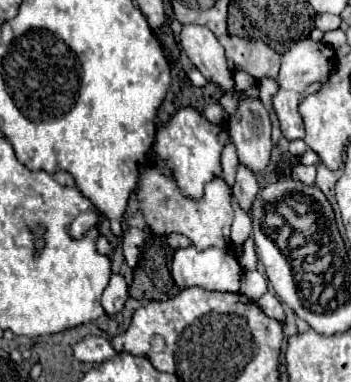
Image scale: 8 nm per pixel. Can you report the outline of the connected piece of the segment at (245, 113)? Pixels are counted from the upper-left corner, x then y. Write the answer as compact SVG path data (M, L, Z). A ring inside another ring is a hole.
M243 98L239 104L239 110L229 118L229 132L231 132L231 140L237 148L239 164L249 168L255 174L263 172L267 168L269 156L271 156L271 120L269 120L269 110L261 104L261 100Z

